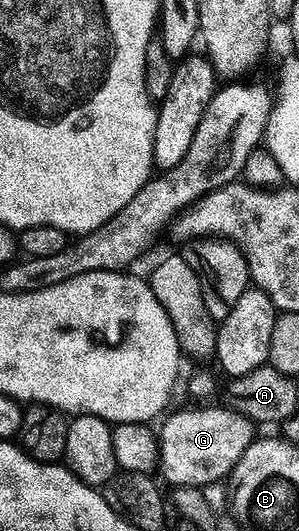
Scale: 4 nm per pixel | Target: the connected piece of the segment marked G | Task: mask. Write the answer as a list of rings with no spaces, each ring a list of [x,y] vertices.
[[[224,404],[208,406],[205,410],[180,410],[177,414],[171,414],[158,427],[158,470],[164,473],[165,480],[172,486],[203,488],[212,482],[227,479],[242,452],[246,452],[254,440],[254,423],[245,414],[239,414]]]

